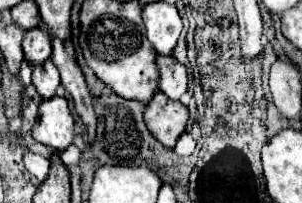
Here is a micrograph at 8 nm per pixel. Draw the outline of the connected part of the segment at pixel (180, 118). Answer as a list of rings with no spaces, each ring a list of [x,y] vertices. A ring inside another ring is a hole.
[[[156,93],[150,103],[146,103],[144,121],[148,131],[168,149],[174,149],[178,137],[186,129],[188,109],[180,101],[170,101],[164,93]]]

